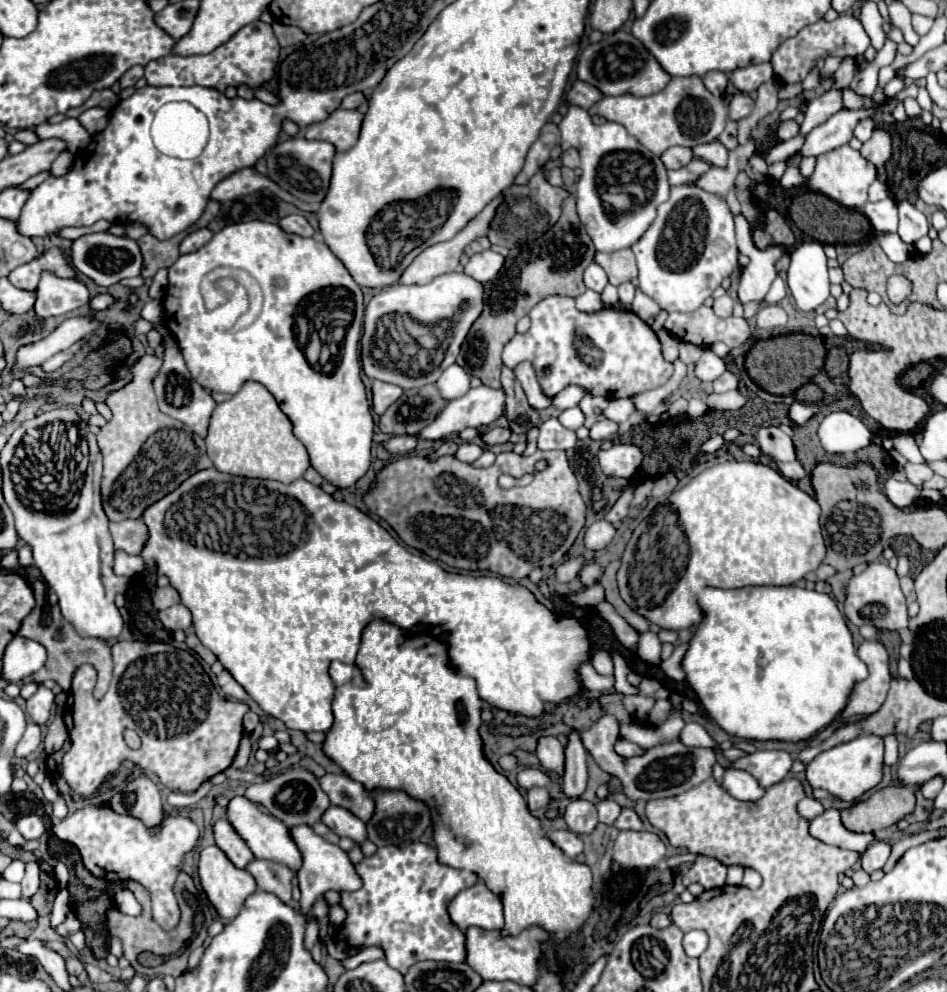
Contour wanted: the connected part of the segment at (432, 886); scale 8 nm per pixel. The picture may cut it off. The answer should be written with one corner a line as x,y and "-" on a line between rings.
411,843
405,847
379,847
375,855
365,857
361,863
357,863
355,871
361,877
363,887
357,891
341,891
341,907
347,911
343,925
337,929
341,941
345,941
353,949
381,947
385,951
385,961
401,973
407,973
409,967
419,961
465,961
465,933
451,923
447,915
447,903
461,889
467,889
479,881
475,873
441,865
437,861
435,849
425,843

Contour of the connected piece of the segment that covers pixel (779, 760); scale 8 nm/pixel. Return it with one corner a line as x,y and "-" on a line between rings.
755,751
735,759
731,767
751,773
761,787
771,787
789,775
791,763
793,759
787,751

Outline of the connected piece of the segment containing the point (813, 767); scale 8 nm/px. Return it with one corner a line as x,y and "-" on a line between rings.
873,735
857,737
849,743
841,743
829,751
819,753
805,769
807,783
813,789
825,789
841,801
857,801
863,793
877,787
883,779
883,739

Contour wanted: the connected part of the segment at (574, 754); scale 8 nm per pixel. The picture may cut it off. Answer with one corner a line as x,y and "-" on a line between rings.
579,733
567,737
565,747
565,775
563,789
569,797
579,797
587,787
587,749
581,743

